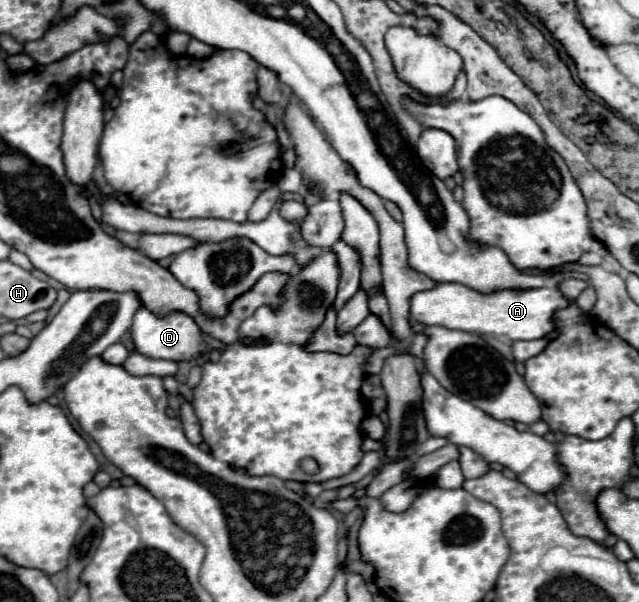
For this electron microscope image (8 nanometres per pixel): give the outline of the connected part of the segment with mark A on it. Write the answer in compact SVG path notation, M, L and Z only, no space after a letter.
M439 283L437 289L417 293L411 301L413 319L421 325L441 325L447 329L459 329L469 333L507 335L511 341L531 341L549 335L555 329L553 313L569 307L569 299L559 287L539 289L499 289L491 293L479 293L459 283Z

